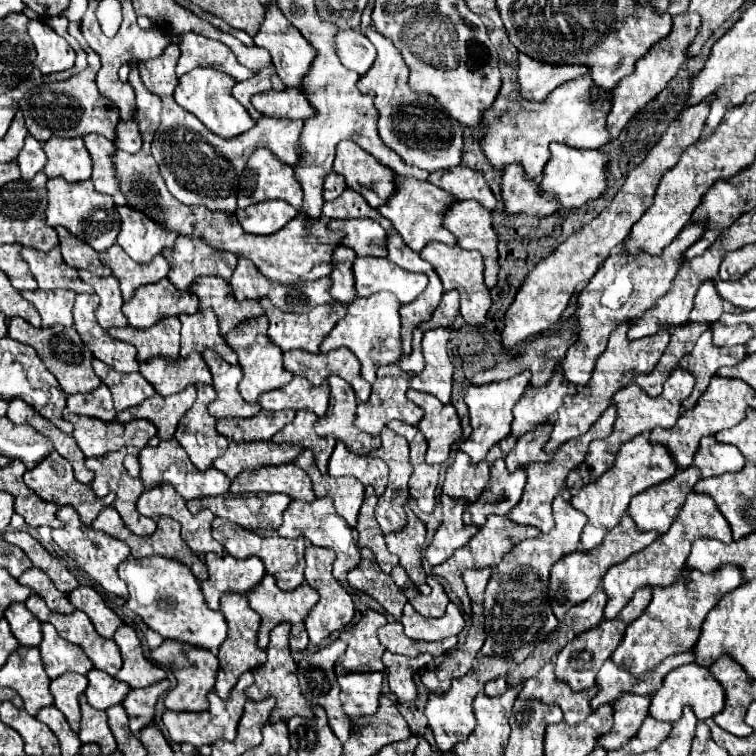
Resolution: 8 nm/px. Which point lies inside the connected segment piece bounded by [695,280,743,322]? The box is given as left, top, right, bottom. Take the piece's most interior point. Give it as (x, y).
(707, 300)

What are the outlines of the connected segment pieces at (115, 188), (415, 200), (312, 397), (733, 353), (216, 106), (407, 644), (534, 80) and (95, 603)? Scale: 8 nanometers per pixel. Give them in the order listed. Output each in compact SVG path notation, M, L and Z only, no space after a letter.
M91 134L91 136L83 136L87 150L91 152L93 158L93 184L99 192L109 194L115 198L117 206L125 206L127 198L119 188L119 178L115 174L115 164L113 164L113 156L117 152L115 144L99 134Z
M403 178L403 188L395 192L395 200L391 204L385 204L379 208L379 212L393 224L393 228L401 234L405 244L413 252L421 252L429 242L443 242L449 246L457 244L457 238L451 236L447 228L443 228L443 214L457 202L455 196L449 192L443 192L441 188L435 188L431 182L421 182L415 178Z
M293 376L293 380L285 384L283 388L275 388L259 396L259 404L265 410L307 408L307 410L313 410L321 418L327 412L327 404L329 404L329 384L325 380L321 386L313 386L309 380L301 376Z
M705 330L695 348L683 358L681 366L687 368L695 376L695 388L687 400L683 400L683 408L689 410L697 404L699 396L707 390L709 380L717 374L721 366L735 366L743 358L743 348L719 348L713 344L711 330Z
M195 68L189 74L179 78L179 84L175 88L175 102L195 114L213 134L223 138L235 138L249 128L253 128L253 118L249 112L233 98L231 88L235 86L235 80L215 68Z
M391 620L379 628L379 642L385 646L385 650L393 654L415 658L419 654L431 654L431 656L447 654L451 648L457 646L457 636L445 638L441 642L417 642L403 634L403 626L397 620Z
M527 54L519 56L519 68L517 68L517 78L519 78L519 88L523 98L531 102L545 100L551 90L557 86L585 76L589 72L587 66L583 64L547 64L539 62Z
M77 586L69 592L69 600L77 610L83 610L91 618L95 630L103 638L113 638L115 630L123 624L123 620L105 604L101 594L89 586Z

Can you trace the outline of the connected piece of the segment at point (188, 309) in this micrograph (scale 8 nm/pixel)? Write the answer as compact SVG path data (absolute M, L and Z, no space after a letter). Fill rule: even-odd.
M167 278L137 288L133 298L123 304L123 314L133 328L149 328L163 316L195 314L197 298L187 290L177 290Z

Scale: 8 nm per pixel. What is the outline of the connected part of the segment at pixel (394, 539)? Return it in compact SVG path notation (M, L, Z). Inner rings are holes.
M407 506L407 524L401 532L393 532L387 534L387 548L389 552L399 556L399 564L405 568L407 576L413 580L415 586L423 586L425 584L425 570L421 568L421 550L425 544L425 524L411 512L411 508Z

